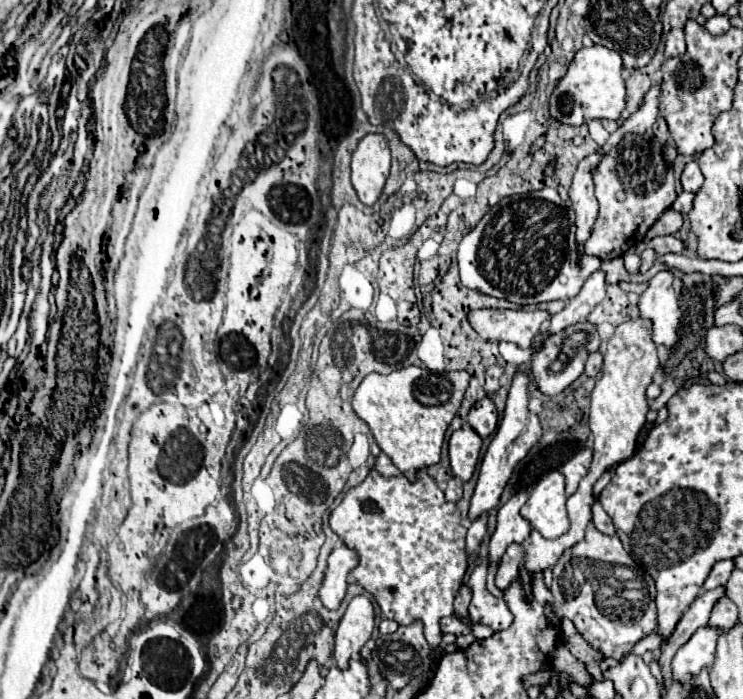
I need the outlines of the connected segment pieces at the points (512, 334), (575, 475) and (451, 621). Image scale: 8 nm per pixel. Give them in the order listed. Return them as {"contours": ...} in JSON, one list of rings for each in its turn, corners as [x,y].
{"contours":[[[[481,308],[467,314],[473,330],[491,342],[513,342],[519,348],[529,348],[539,334],[541,324],[549,318],[545,310],[499,310]]],[[[585,448],[581,452],[577,452],[569,462],[565,462],[563,466],[563,476],[565,476],[565,492],[567,496],[575,494],[581,478],[587,474],[587,468],[591,466],[591,448]]],[[[449,616],[449,617],[443,617],[441,619],[441,631],[444,634],[450,633],[450,634],[468,634],[469,632],[471,632],[471,629],[461,623],[456,616]]]]}

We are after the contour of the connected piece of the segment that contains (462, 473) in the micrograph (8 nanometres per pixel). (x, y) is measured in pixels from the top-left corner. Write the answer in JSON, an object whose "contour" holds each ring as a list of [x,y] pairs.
{"contour":[[[463,424],[459,430],[451,434],[449,438],[451,472],[463,482],[467,482],[473,476],[473,470],[479,460],[479,450],[481,450],[481,438],[469,424]]]}

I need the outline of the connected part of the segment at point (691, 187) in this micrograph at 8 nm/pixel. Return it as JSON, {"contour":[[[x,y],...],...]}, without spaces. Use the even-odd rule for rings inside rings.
{"contour":[[[691,160],[683,168],[679,180],[681,180],[681,186],[683,186],[685,192],[697,192],[703,186],[703,174],[701,174],[701,170],[699,170],[699,166],[697,166],[695,160]]]}

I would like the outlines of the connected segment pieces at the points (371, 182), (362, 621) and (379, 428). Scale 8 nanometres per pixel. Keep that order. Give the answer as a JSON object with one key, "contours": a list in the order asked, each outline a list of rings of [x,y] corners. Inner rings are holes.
{"contours":[[[[365,134],[351,156],[351,184],[363,204],[371,206],[377,202],[389,176],[389,166],[387,138],[383,134]]],[[[355,596],[335,632],[333,656],[339,668],[347,668],[351,654],[359,652],[375,628],[373,604],[365,596]]],[[[407,366],[387,376],[373,372],[355,390],[353,410],[369,424],[379,448],[413,482],[417,470],[439,462],[445,432],[461,406],[467,386],[469,374],[465,370],[431,372],[427,368]]]]}

